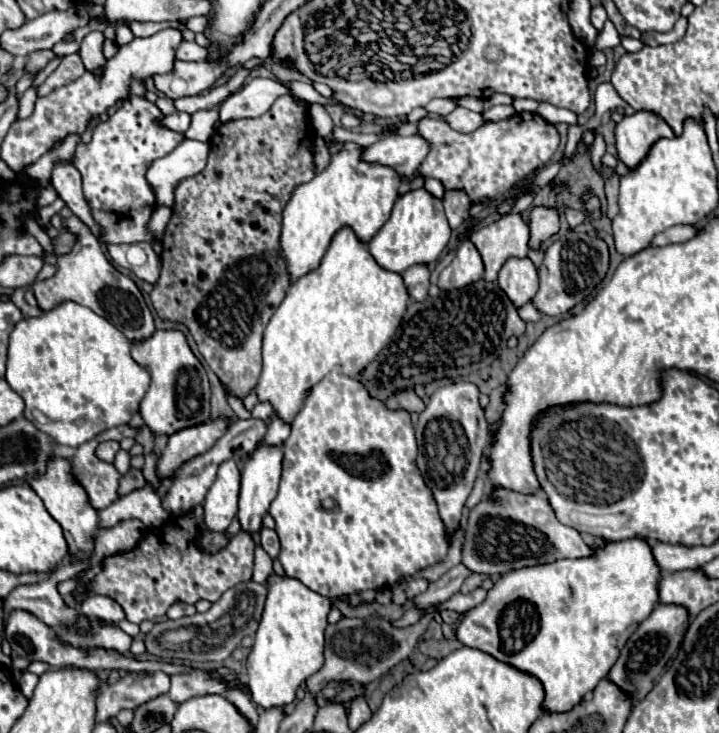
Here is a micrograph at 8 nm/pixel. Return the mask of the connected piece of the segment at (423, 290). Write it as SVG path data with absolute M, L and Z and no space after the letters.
M417 263L417 265L411 265L409 269L405 269L405 273L401 273L401 275L405 279L409 295L415 301L423 301L429 291L429 267L425 263Z

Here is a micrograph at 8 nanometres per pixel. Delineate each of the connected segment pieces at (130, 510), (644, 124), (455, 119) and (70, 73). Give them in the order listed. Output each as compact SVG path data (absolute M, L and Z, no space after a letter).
M147 483L141 489L131 491L129 495L119 497L109 507L99 511L99 529L107 529L125 519L139 519L147 527L163 525L169 515L161 509L161 499L157 489Z
M635 111L633 115L623 115L623 119L615 125L617 139L617 157L633 169L645 153L649 153L649 145L657 141L657 137L673 137L673 129L651 111Z
M457 107L453 113L445 115L443 117L455 131L461 131L461 133L473 133L475 129L479 129L485 121L481 117L481 113L475 113L475 111L469 111L465 107Z
M73 53L73 55L65 55L61 59L61 65L45 79L43 85L37 87L37 97L45 97L49 95L53 89L57 87L63 87L71 81L75 81L77 77L81 77L85 73L85 67L83 67L83 61L79 57L79 53Z

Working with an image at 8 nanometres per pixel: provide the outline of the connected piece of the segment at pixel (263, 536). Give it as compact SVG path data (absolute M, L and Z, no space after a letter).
M263 527L261 531L259 531L259 543L261 543L261 547L269 553L269 557L271 559L275 559L277 555L279 555L279 537L277 537L277 533L273 531L273 529L267 529L267 527Z

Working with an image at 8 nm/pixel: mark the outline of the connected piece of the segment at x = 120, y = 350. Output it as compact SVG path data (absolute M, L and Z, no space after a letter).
M63 301L39 317L23 317L9 339L9 359L5 381L25 401L25 417L55 443L79 447L99 433L129 423L149 389L149 369L133 361L127 337L91 309Z

